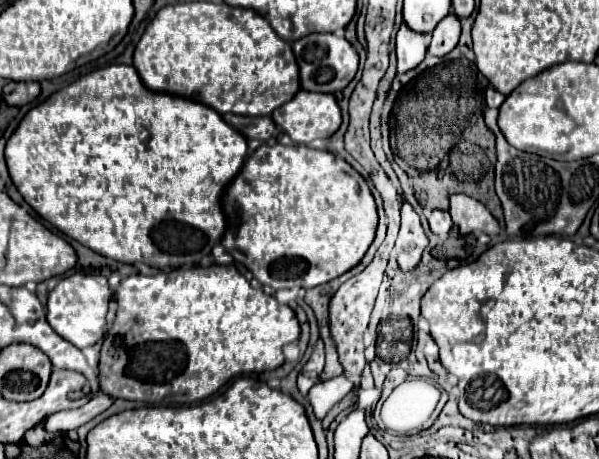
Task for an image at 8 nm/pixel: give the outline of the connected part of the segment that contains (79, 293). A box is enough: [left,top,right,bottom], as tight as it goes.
[47,274,113,350]

